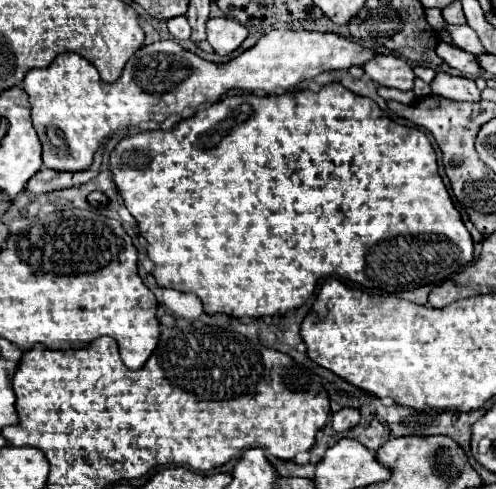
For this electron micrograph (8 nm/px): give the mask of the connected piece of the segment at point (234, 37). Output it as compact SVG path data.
M230 18L208 20L208 42L216 54L232 54L248 36L248 28Z

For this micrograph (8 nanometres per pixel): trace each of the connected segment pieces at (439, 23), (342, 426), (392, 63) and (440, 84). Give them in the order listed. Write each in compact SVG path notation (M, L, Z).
M428 8L426 10L426 20L434 30L442 30L446 26L446 22L442 18L442 10L438 10L438 8Z
M342 408L334 414L332 426L336 432L348 432L354 426L358 426L358 422L360 422L360 412L356 408Z
M378 54L370 62L366 62L362 68L374 82L384 84L388 88L398 88L402 92L408 92L414 88L416 76L412 66L392 54Z
M438 72L430 86L432 86L432 94L448 98L448 100L466 100L466 102L480 100L480 90L476 88L474 80L468 80L468 78Z

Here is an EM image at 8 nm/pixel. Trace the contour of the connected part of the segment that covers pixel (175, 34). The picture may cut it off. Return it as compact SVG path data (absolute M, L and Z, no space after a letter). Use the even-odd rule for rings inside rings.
M176 16L174 20L170 20L168 30L170 30L172 38L178 38L178 40L188 40L190 38L190 24L188 24L186 16Z

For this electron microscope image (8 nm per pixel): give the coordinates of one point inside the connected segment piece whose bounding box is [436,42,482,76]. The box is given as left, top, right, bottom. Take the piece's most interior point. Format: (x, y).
(455, 57)

